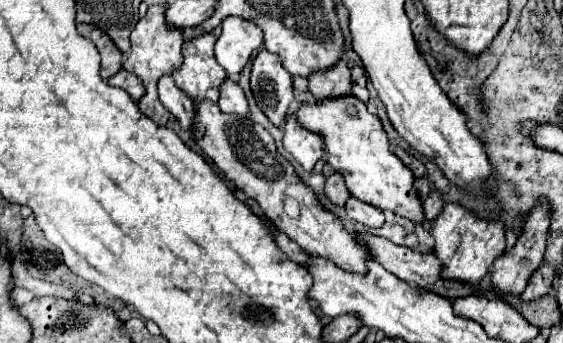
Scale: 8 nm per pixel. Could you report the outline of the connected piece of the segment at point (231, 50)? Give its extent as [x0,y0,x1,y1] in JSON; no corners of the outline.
[216,17,264,75]

